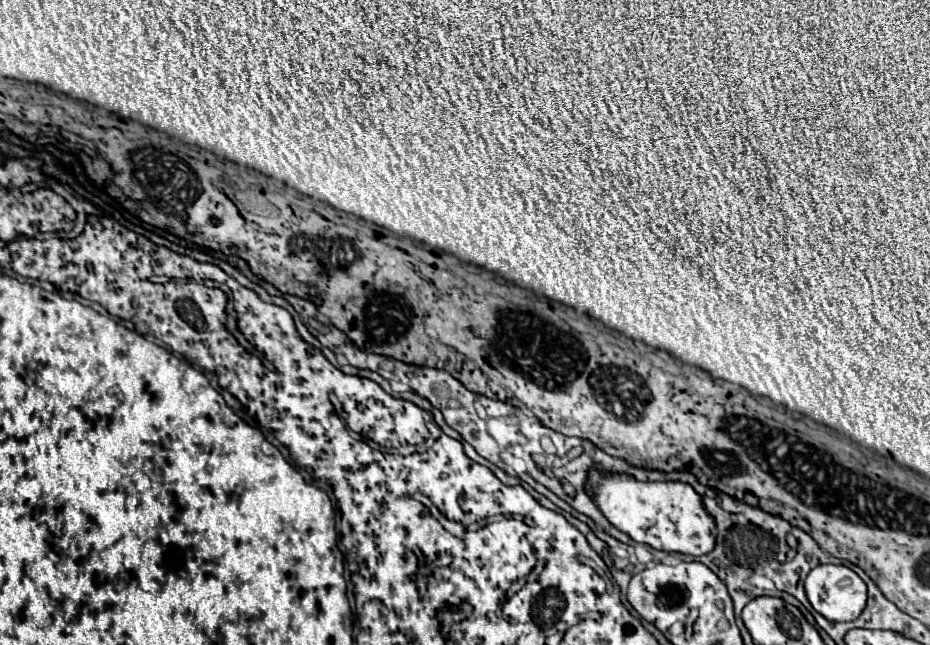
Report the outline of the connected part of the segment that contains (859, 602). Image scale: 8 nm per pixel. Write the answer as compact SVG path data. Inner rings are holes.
M820 564L820 566L812 568L808 578L804 580L804 586L806 586L806 596L812 604L812 608L830 622L856 620L862 614L862 610L866 608L866 598L868 598L866 584L854 570L850 570L844 564L838 564L838 566L836 564Z

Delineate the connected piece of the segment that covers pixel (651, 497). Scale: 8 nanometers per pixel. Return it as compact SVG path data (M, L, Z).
M592 466L588 470L586 480L586 492L594 500L594 504L600 508L600 512L622 532L626 532L632 540L648 544L656 550L664 552L680 552L680 554L692 554L702 556L710 554L716 546L716 520L706 512L702 496L686 482L640 482L628 474L618 472L606 472Z

